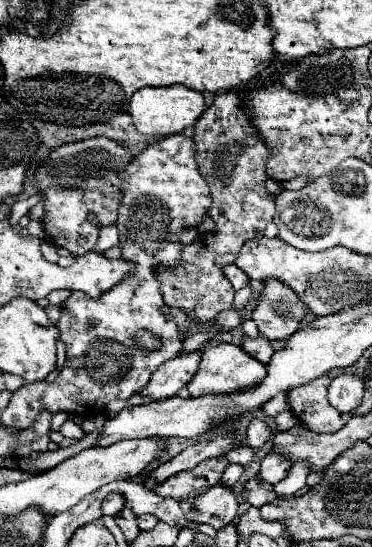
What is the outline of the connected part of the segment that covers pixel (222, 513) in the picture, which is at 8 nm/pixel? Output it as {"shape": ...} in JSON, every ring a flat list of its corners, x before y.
{"shape":[[214,485,204,495,180,503,184,515,192,523,208,523,216,531,230,525,238,511,236,495,226,485]]}

